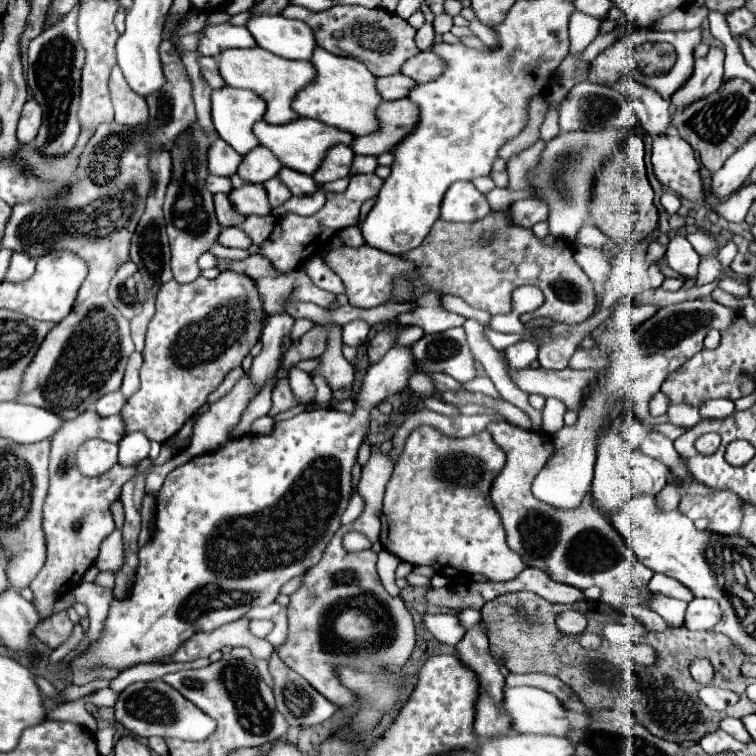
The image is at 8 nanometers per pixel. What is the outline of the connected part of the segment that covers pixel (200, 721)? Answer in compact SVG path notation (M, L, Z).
M152 680L152 682L136 682L128 686L116 706L116 720L134 736L140 738L150 738L150 736L160 736L160 738L180 738L180 740L192 740L200 742L206 740L214 730L216 730L216 720L212 720L208 714L200 712L190 700L180 696L172 686L164 684L162 680Z

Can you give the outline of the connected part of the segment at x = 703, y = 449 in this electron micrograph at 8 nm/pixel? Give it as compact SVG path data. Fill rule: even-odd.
M704 434L696 440L696 450L700 454L710 454L716 452L716 448L720 446L720 436L718 434Z

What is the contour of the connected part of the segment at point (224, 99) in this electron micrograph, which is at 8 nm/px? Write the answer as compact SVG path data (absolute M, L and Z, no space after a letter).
M224 86L224 88L212 92L212 122L214 122L214 128L216 128L218 136L242 156L248 154L252 148L256 148L260 144L256 140L254 132L252 132L252 126L258 120L262 120L264 112L266 112L266 102L250 90L238 90L238 88Z

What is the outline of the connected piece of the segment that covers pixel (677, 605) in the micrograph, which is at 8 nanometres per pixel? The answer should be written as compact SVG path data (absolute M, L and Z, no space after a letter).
M650 594L646 602L640 602L642 608L650 608L656 614L660 614L670 626L682 626L684 624L684 612L688 608L686 602L680 602L676 598L664 596L664 594Z

